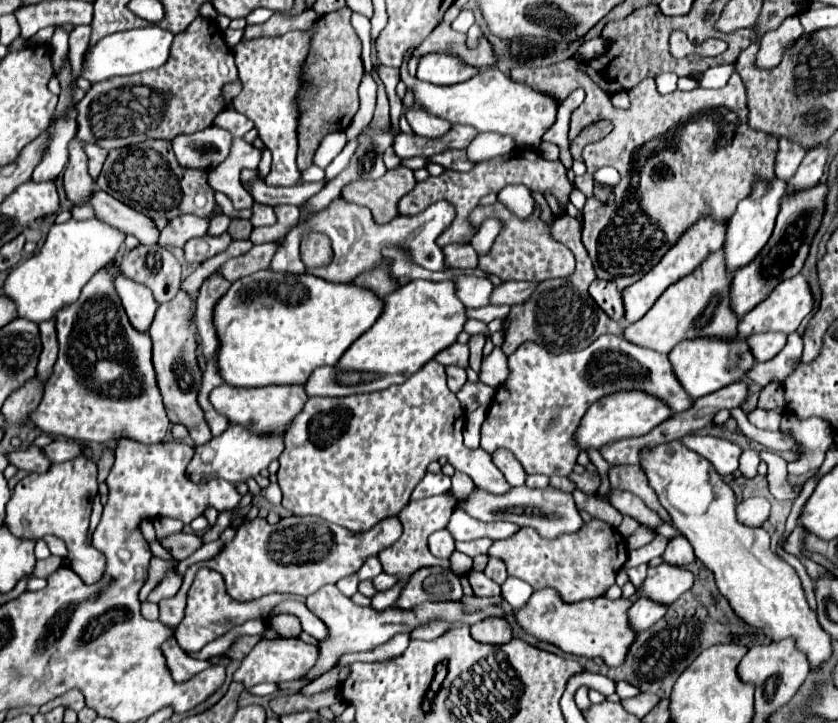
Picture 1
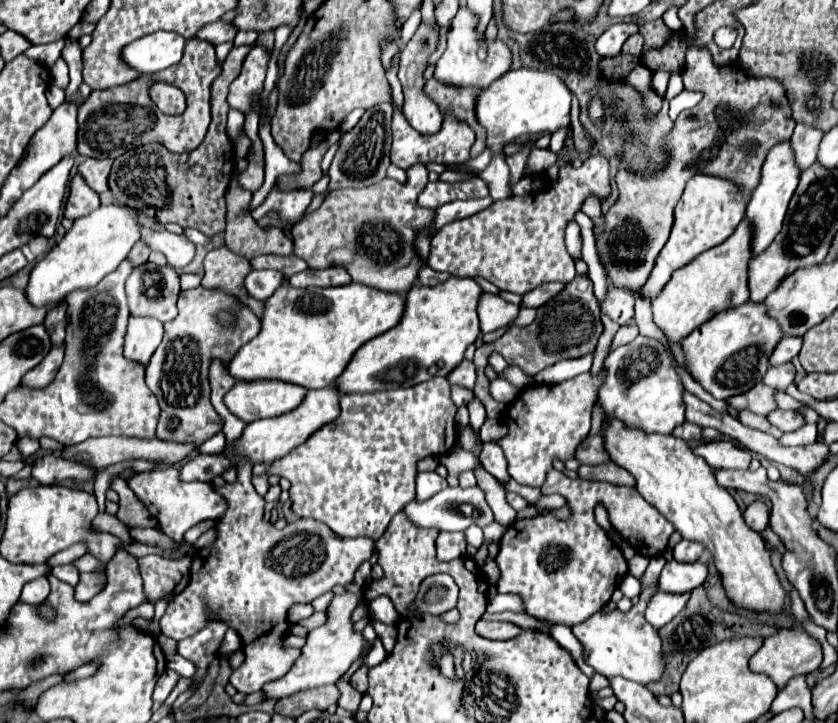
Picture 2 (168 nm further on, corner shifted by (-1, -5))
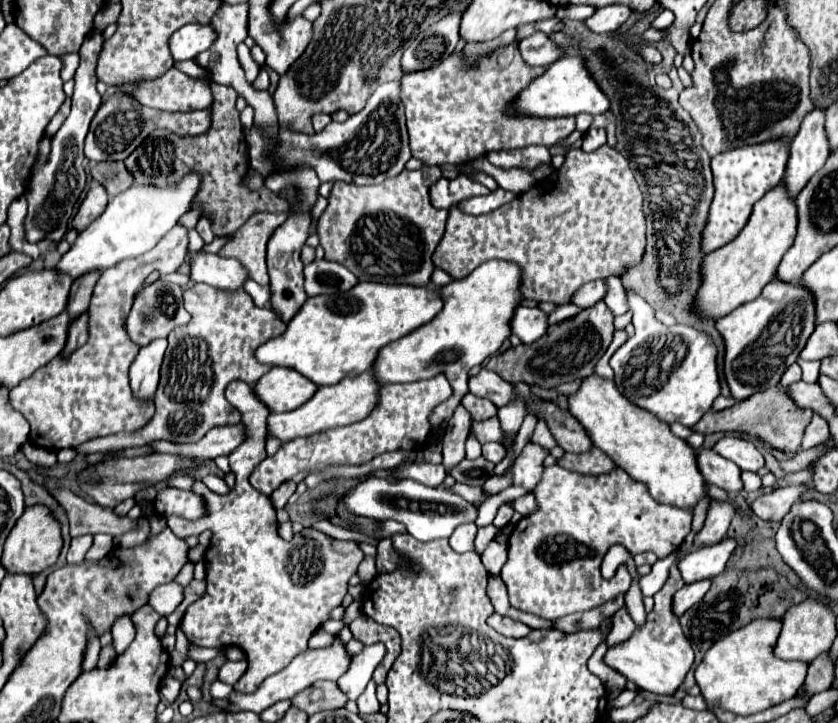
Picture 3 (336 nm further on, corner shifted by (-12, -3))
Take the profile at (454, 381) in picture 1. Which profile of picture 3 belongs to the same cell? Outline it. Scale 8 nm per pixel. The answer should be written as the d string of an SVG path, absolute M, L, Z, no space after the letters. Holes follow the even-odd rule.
M471 392L465 394L465 398L463 398L461 404L465 406L465 410L469 410L473 422L485 420L485 418L491 418L491 416L497 414L497 406L493 406L493 402L485 400L485 398L477 398L477 396L471 394Z

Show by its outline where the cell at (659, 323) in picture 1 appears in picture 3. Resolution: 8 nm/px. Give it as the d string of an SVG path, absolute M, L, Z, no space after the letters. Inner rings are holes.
M783 182L765 194L755 206L747 226L739 236L725 244L723 248L709 252L701 260L701 286L693 296L689 314L697 320L719 320L737 306L755 300L767 282L773 280L777 264L783 254L789 250L795 238L797 228L797 208L795 202L787 196Z

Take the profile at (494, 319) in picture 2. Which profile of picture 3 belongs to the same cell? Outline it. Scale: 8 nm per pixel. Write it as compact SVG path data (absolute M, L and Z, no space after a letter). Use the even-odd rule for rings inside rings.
M517 306L511 322L511 332L525 344L535 342L547 330L547 314L539 308Z

